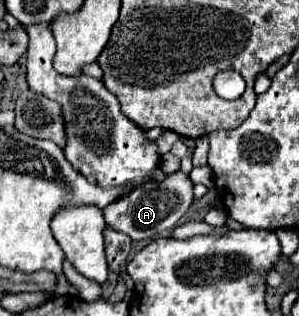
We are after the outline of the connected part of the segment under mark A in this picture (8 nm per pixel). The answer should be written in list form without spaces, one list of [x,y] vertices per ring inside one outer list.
[[[176,172],[174,176],[170,174],[162,182],[152,180],[152,182],[144,184],[144,186],[136,188],[134,192],[130,192],[130,196],[124,196],[122,200],[108,204],[102,210],[106,226],[128,234],[134,242],[138,242],[138,240],[152,240],[158,234],[174,228],[178,224],[178,220],[190,210],[190,202],[194,198],[192,186],[194,186],[192,180],[186,174],[182,174],[182,172]]]

